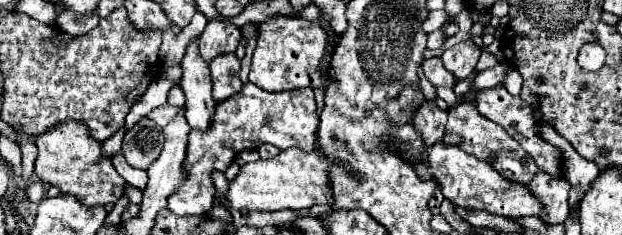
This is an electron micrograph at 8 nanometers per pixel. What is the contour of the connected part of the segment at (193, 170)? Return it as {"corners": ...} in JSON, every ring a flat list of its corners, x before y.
{"corners":[[245,83,243,89,233,95,233,99,225,99,225,103,219,103,213,117,213,127,209,131,191,131,189,133,189,145,187,145,187,157,185,157,185,173,187,181,177,187,169,195,169,209,183,217,183,215,205,215,213,207,215,199,215,185,211,179,213,171,225,171,235,155,245,149,257,149,265,143,271,143,279,147,281,151,289,147,299,147,303,151,315,149,317,139,317,105,313,97,313,89,297,89,297,91,281,91,281,93,267,93,259,91,257,85]]}

